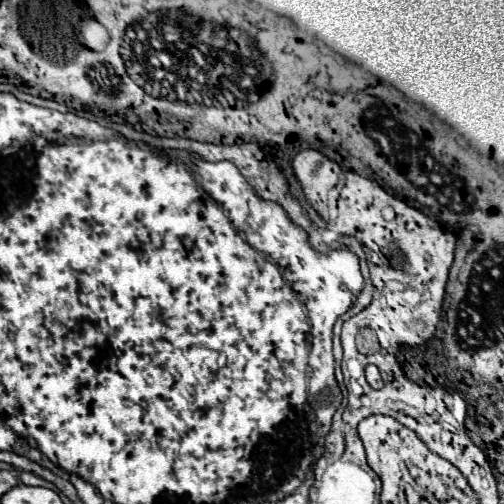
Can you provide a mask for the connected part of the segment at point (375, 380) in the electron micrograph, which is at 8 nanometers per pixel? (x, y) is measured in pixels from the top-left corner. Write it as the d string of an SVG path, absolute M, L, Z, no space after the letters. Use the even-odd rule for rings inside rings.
M366 365L366 381L374 387L374 389L380 389L384 383L382 383L382 377L380 377L380 371L376 365Z

